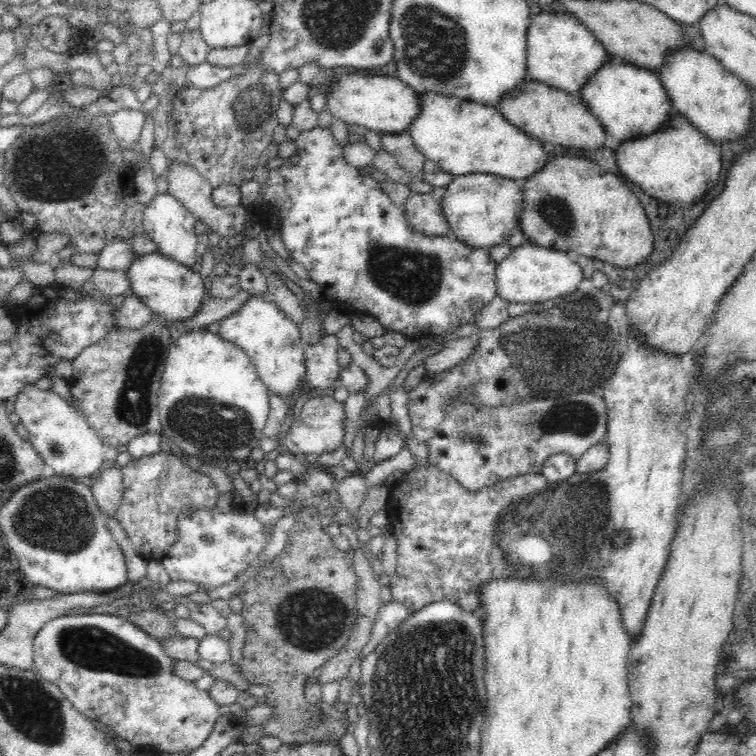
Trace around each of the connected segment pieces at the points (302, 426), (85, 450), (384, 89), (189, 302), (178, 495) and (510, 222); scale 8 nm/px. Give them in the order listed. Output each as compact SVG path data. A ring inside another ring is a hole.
M330 392L312 396L300 410L291 425L289 433L282 442L281 449L292 454L324 454L338 450L344 444L346 436L345 403L335 400Z
M28 384L18 392L15 412L26 427L29 441L38 451L48 473L79 479L99 474L106 466L106 446L96 436L84 415L72 409L70 403L53 391L40 390Z
M343 73L327 85L315 85L314 89L325 91L325 108L347 125L366 127L370 131L396 134L405 131L418 112L417 93L398 77L361 73Z
M160 251L136 255L126 267L125 273L132 294L153 313L166 320L176 321L188 318L200 306L203 281L198 272L166 257Z
M160 452L152 456L132 459L130 464L121 468L121 472L124 491L122 504L118 508L116 517L118 517L118 522L124 528L135 551L148 561L160 560L175 541L177 537L176 515L182 507L211 507L216 505L215 500L219 491L209 476L192 470L184 459L171 453Z
M471 172L454 176L445 184L445 192L439 201L447 227L453 232L454 238L472 248L489 248L495 244L504 243L510 231L516 228L521 204L523 201L522 185L520 182L503 176L484 172Z

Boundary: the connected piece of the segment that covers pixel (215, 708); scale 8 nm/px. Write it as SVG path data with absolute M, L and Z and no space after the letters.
M110 614L63 615L38 629L33 639L34 671L55 684L78 712L108 727L111 735L127 740L134 747L152 746L169 755L189 753L202 746L219 717L219 705L209 691L201 691L195 683L174 673L176 661L164 651L162 641L128 619Z

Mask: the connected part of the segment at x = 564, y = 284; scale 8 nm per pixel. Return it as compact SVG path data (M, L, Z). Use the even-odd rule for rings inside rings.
M526 243L516 246L503 260L496 263L495 283L498 296L504 298L504 300L508 300L508 302L539 303L557 295L567 295L574 292L582 275L582 268L579 267L578 263L569 258L568 253Z

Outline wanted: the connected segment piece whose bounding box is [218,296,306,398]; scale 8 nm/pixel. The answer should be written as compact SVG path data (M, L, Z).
M254 296L246 299L234 312L219 321L219 326L218 336L246 352L268 391L288 398L294 388L306 381L305 348L300 341L299 327L272 299Z

